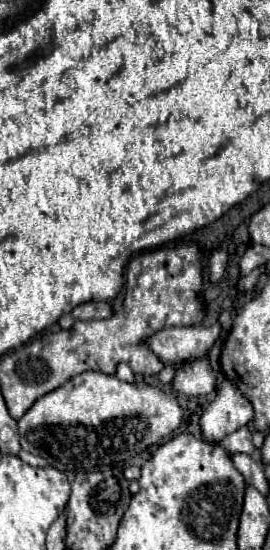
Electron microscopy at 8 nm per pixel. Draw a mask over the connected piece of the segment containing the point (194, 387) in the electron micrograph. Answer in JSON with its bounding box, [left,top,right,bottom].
[171,359,217,395]

